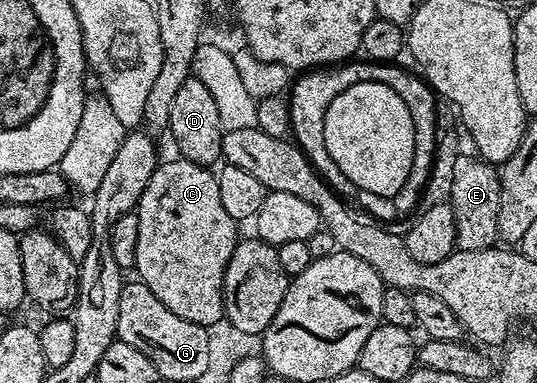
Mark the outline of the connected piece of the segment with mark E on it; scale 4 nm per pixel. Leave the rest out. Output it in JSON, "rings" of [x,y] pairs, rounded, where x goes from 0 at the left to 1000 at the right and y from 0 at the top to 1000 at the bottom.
{"rings":[[[855,402],[842,439],[838,543],[849,567],[849,648],[855,655],[909,650],[929,632],[931,493],[935,470],[922,428],[905,423],[888,402]]]}

